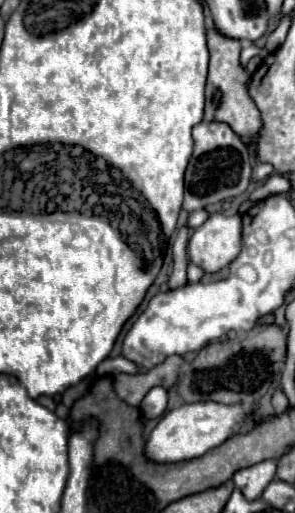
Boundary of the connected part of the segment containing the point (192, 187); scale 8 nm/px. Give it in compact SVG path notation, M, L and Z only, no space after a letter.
M201 121L199 125L193 127L193 139L195 139L195 149L187 167L185 199L183 199L183 209L187 213L219 203L221 199L233 199L241 195L249 187L253 173L249 165L247 145L227 123Z

